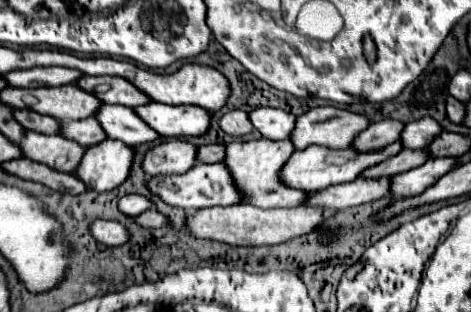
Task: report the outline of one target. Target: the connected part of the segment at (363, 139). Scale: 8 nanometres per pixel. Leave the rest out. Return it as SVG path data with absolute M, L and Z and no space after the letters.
M381 120L367 126L367 130L361 130L355 140L351 142L353 150L359 152L379 152L381 148L393 144L399 140L399 134L403 130L403 124L397 120Z

